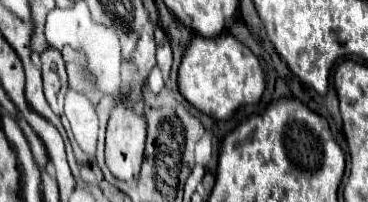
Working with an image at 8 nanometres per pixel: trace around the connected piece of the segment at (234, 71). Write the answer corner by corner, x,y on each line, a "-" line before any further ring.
194,34
182,54
178,88
180,94
202,114
214,120
228,120
242,104
256,104
262,98
264,72
250,48
246,48
232,34
220,34
216,38

